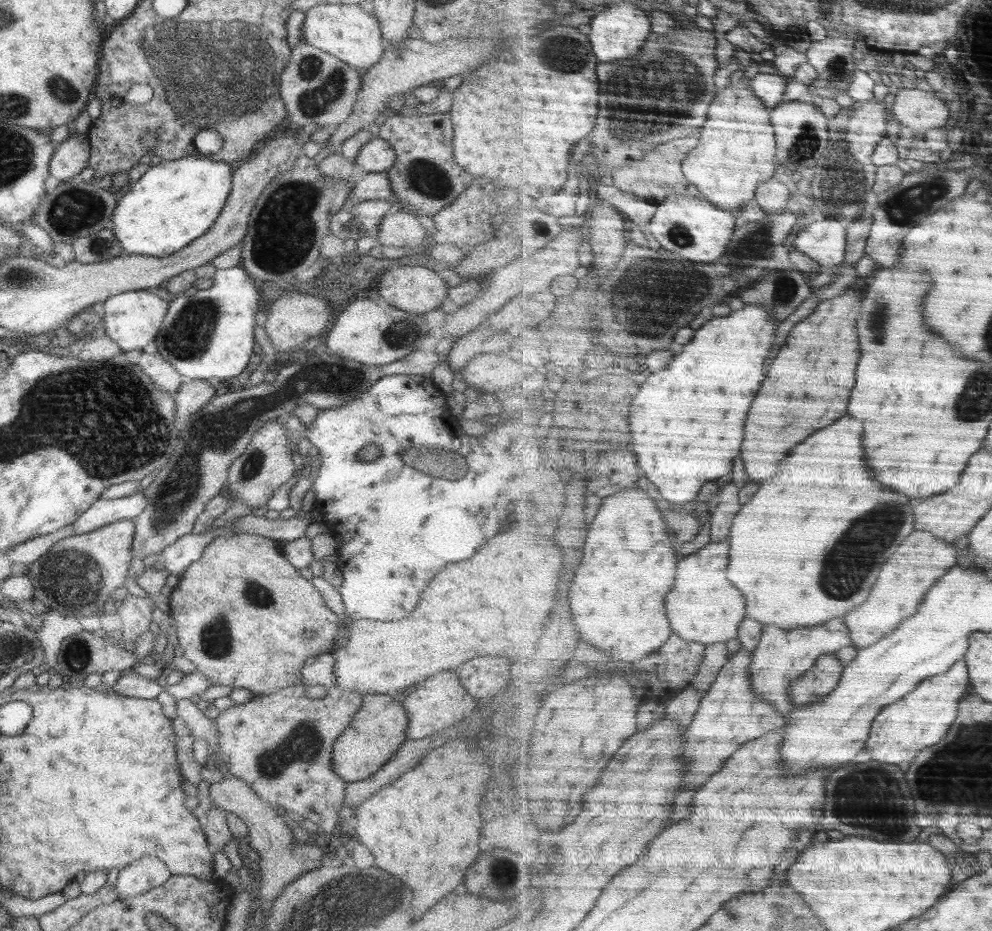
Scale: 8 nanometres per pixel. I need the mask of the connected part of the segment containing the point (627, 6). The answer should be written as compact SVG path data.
M622 2L600 9L593 18L591 26L589 36L595 53L602 62L616 62L616 60L628 60L640 56L652 34L650 13L631 2Z

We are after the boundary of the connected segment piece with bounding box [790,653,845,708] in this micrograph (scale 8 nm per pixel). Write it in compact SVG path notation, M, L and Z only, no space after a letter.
M828 653L820 658L814 668L810 668L802 678L794 680L790 686L790 698L797 708L823 702L828 694L839 687L845 672L844 662L836 653Z

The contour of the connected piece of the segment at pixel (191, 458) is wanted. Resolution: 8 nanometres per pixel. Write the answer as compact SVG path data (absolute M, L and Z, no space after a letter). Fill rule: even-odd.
M414 350L408 356L382 366L368 366L335 354L331 354L330 358L324 358L320 362L306 362L306 364L294 364L294 362L289 360L288 364L278 370L277 377L272 383L265 383L263 380L257 381L252 387L238 390L232 388L228 393L210 398L204 408L193 412L181 423L178 430L182 430L182 432L178 436L173 455L160 468L154 482L144 490L146 506L142 508L136 518L132 519L135 526L132 556L142 559L151 554L160 554L164 548L176 542L180 537L192 533L193 524L196 522L198 515L206 508L211 498L221 494L220 491L227 484L228 469L232 461L248 448L252 436L266 422L274 422L274 420L289 416L296 409L296 406L300 406L300 404L312 405L319 410L336 408L346 404L348 400L360 398L364 392L368 392L368 388L376 380L388 376L388 372L392 372L392 375L400 375L401 373L412 375L430 374L436 366L440 366L442 360L442 355L436 354L436 352L428 352L428 350Z

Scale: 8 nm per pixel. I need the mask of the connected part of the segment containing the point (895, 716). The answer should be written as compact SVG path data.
M960 660L948 672L924 680L912 696L908 695L904 700L884 708L884 712L879 714L880 720L873 723L872 740L868 742L868 750L874 754L872 758L888 764L912 762L922 750L942 742L960 714L958 700L966 696L970 686L970 670L967 660Z

